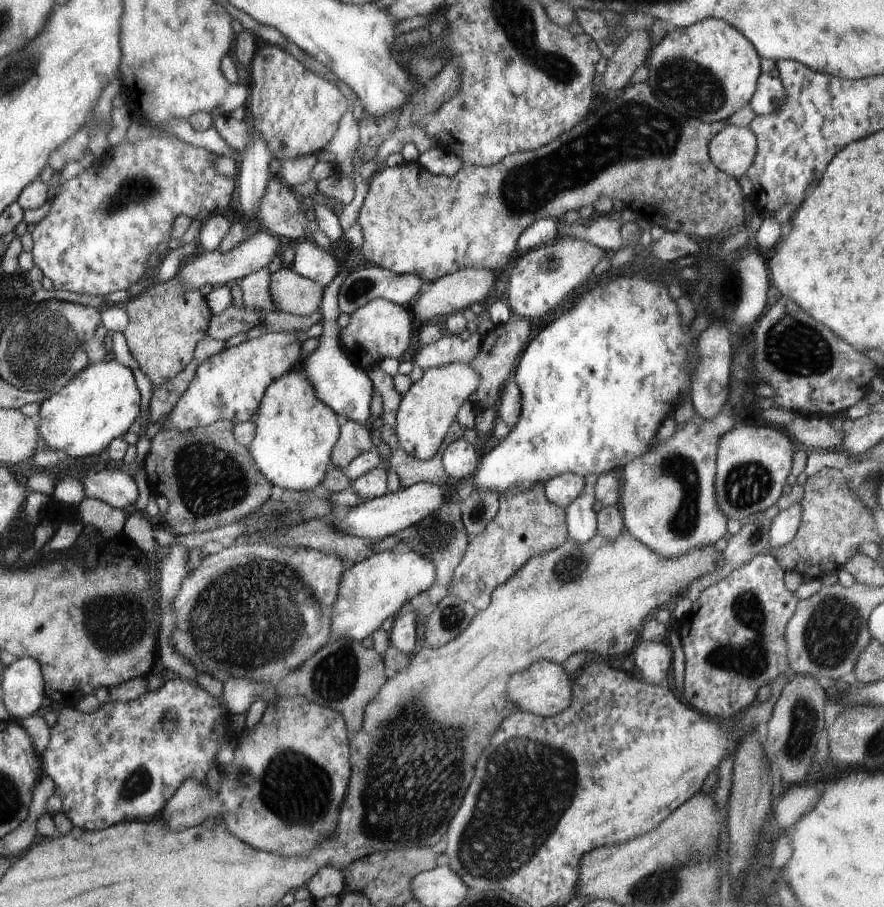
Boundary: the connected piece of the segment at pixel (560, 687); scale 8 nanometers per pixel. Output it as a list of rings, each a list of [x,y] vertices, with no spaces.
[[[540,660],[530,664],[526,670],[520,670],[508,678],[508,702],[516,704],[520,711],[529,712],[541,717],[560,714],[570,706],[572,700],[572,675],[568,674],[562,665]]]

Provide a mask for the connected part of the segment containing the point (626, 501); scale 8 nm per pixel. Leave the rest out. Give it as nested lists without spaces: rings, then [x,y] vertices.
[[[722,409],[712,420],[695,413],[686,424],[677,424],[670,440],[657,442],[623,468],[624,490],[618,507],[624,528],[660,558],[680,558],[700,546],[715,544],[730,529],[716,502],[716,455],[720,438],[739,422],[728,409]]]

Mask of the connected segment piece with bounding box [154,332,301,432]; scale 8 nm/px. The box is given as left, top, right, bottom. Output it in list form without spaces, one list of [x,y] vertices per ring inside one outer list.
[[[279,332],[261,335],[244,341],[204,359],[196,368],[196,374],[188,390],[180,396],[176,406],[154,424],[163,430],[188,432],[196,427],[210,426],[216,421],[225,420],[236,423],[249,421],[258,412],[260,401],[268,386],[301,365],[301,346],[296,338],[297,332]]]

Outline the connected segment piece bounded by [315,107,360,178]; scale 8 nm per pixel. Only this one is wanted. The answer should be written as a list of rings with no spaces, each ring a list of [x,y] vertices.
[[[350,107],[340,118],[338,130],[330,144],[316,155],[318,161],[336,162],[341,167],[341,174],[352,178],[352,158],[360,146],[359,122],[354,118]]]

